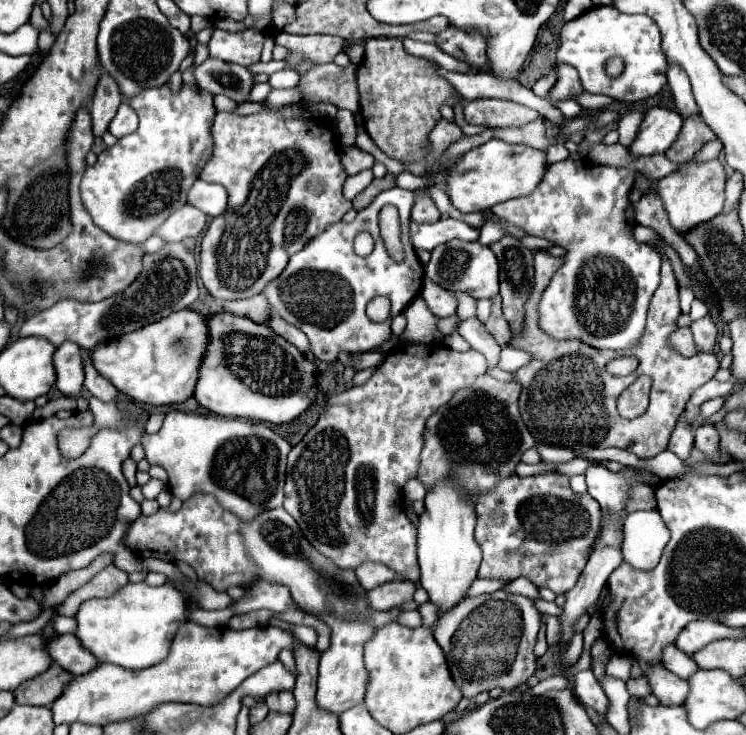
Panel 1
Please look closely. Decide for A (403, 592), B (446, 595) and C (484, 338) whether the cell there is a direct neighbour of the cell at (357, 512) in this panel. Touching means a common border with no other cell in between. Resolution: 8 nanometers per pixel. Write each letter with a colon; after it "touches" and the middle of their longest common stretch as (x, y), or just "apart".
A: touches (406, 579)
B: touches (416, 553)
C: touches (481, 354)

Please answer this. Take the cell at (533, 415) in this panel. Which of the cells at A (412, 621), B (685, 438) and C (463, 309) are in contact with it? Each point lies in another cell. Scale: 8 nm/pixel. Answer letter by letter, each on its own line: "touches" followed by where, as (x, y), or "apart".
A: apart
B: touches (671, 433)
C: apart

